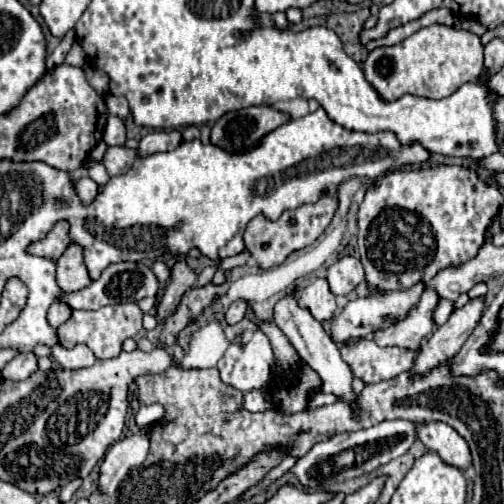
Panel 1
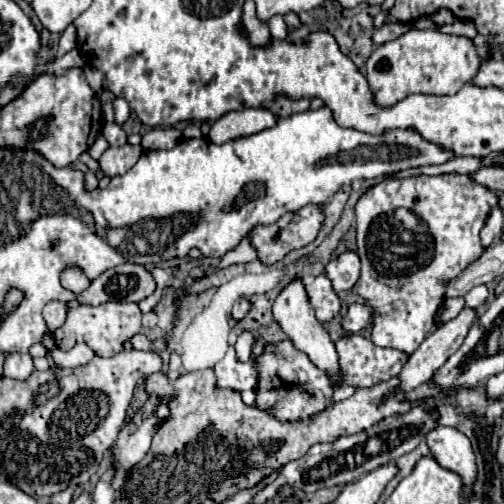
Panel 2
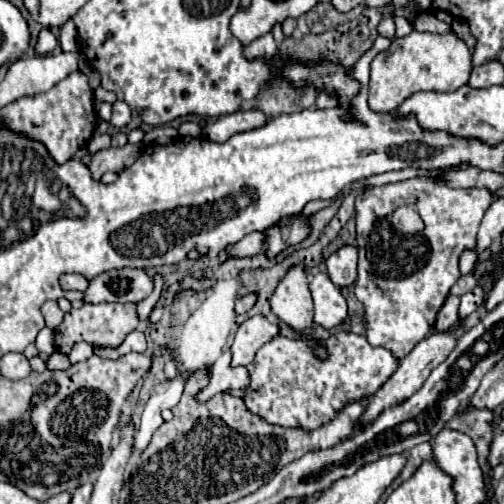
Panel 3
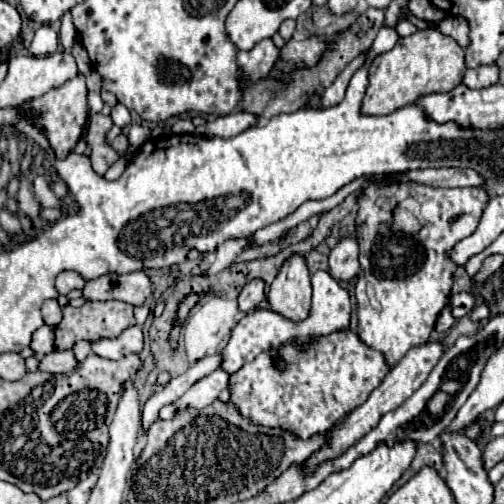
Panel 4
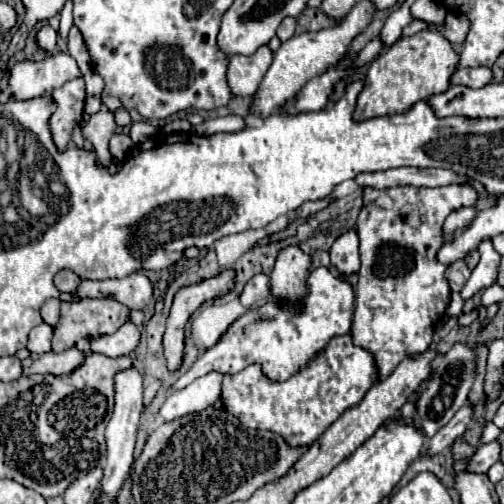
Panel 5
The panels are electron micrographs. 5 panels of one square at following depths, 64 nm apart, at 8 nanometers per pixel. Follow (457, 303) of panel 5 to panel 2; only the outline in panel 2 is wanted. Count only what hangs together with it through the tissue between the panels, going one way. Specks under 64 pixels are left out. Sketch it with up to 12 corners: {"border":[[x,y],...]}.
{"border":[[484,284],[464,296],[465,307],[476,309],[486,301]]}

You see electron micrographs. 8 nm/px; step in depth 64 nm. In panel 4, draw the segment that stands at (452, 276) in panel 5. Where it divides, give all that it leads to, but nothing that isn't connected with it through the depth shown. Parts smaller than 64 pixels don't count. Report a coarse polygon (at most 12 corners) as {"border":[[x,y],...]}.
{"border":[[462,268],[454,280],[454,294],[472,290],[472,280]]}

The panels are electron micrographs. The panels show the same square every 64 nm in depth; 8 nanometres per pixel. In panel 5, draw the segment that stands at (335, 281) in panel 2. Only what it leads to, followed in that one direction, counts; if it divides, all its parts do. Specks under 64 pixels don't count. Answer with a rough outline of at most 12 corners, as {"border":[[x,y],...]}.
{"border":[[346,232],[332,244],[330,260],[342,276],[358,272],[358,236]]}

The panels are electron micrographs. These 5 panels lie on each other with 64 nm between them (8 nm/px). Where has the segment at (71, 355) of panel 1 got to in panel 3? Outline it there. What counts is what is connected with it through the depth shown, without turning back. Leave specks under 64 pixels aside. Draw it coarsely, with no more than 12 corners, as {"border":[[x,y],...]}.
{"border":[[78,342],[68,354],[70,364],[84,362],[94,354],[88,342]]}

